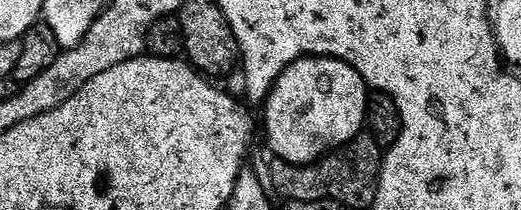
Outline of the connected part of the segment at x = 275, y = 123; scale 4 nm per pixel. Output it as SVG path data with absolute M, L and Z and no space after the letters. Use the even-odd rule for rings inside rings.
M310 58L295 60L277 78L263 103L265 110L265 138L274 159L292 166L312 166L330 152L336 152L349 145L358 134L366 129L365 113L371 91L365 85L363 76L351 64L338 58Z

